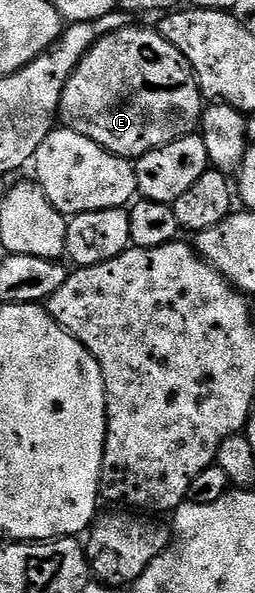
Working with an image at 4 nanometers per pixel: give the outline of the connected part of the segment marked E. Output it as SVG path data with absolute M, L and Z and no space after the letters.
M131 26L96 42L79 62L62 92L60 120L65 127L92 138L92 142L112 154L137 158L176 138L191 135L199 127L203 107L204 97L188 58L153 27Z

